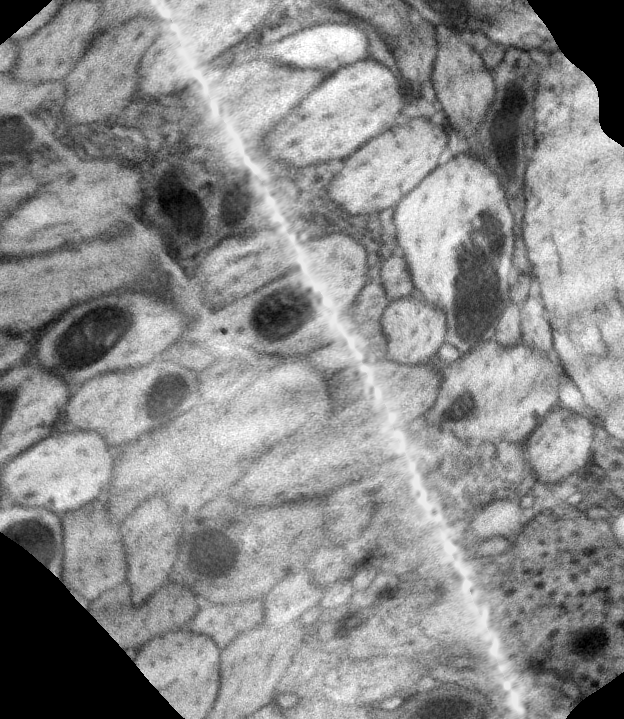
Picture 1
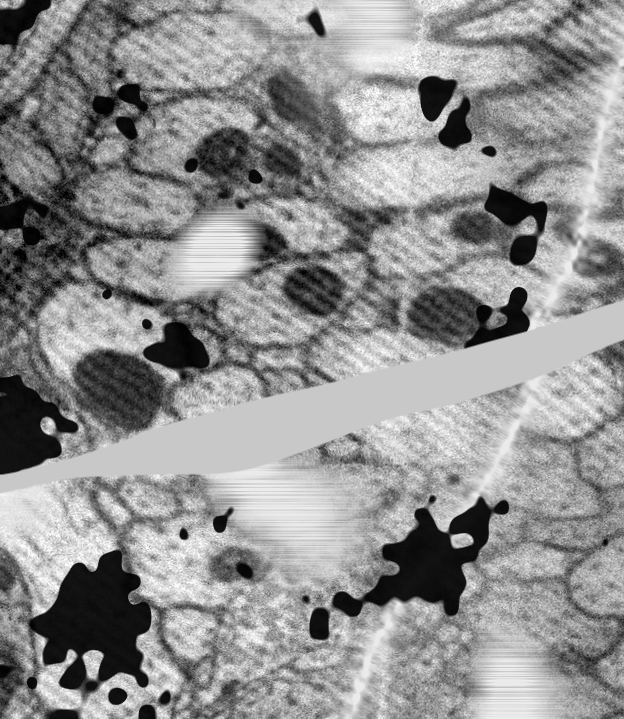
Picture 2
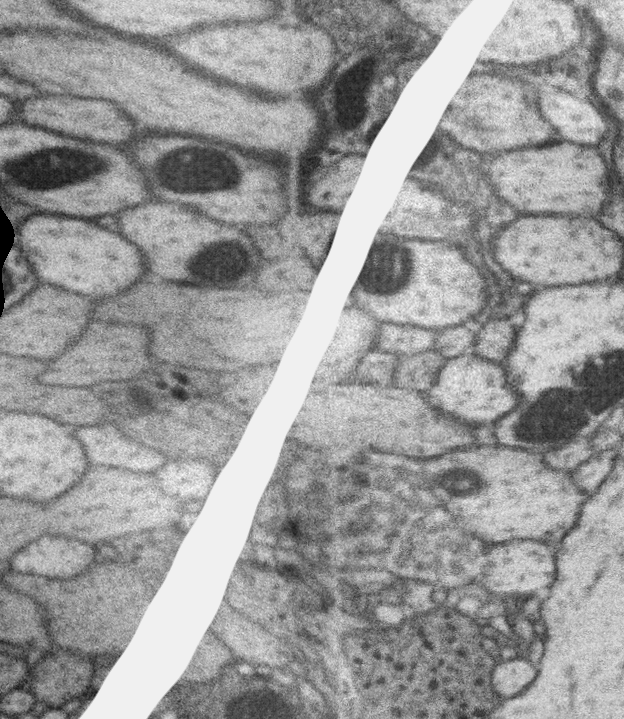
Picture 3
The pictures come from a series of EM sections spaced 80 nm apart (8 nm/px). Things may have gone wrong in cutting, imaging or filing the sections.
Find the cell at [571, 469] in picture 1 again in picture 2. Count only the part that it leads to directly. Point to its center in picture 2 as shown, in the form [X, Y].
[188, 634]

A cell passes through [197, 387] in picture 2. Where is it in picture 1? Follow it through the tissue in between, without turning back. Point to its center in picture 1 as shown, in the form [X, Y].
[415, 327]

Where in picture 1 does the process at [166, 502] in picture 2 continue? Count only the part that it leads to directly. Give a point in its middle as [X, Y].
[509, 330]

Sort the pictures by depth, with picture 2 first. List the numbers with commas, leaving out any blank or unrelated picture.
2, 3, 1

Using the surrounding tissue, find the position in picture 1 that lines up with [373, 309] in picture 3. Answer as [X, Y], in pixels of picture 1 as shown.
[310, 340]

